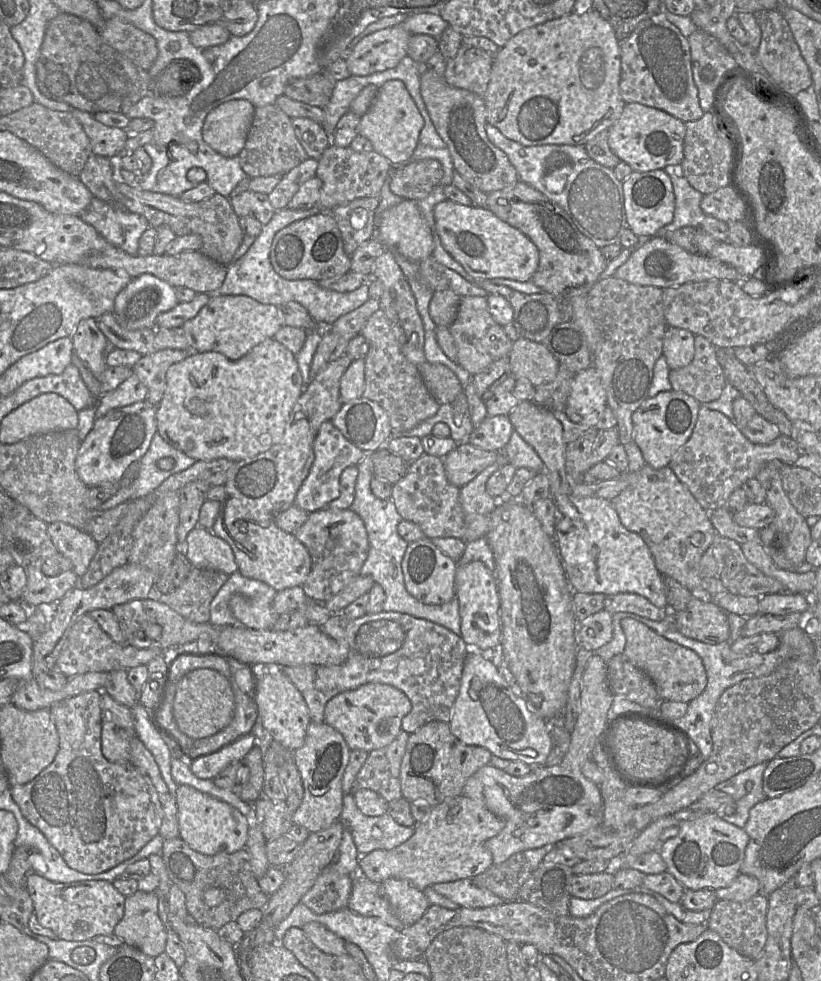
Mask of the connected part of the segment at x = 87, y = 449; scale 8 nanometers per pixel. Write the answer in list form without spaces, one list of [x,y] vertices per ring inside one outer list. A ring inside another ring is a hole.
[[[146,400],[111,410],[103,416],[96,417],[93,428],[82,441],[77,453],[75,466],[78,477],[87,487],[121,483],[130,465],[137,463],[146,454],[156,432],[156,407],[150,405]]]

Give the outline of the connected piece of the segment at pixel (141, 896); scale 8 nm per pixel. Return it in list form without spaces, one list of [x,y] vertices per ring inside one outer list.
[[[138,889],[126,897],[123,917],[113,935],[152,958],[165,952],[167,930],[158,914],[157,893]]]

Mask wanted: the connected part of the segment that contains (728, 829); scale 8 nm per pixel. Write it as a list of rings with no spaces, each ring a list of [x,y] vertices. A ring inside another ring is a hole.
[[[708,812],[700,817],[680,822],[679,833],[660,842],[659,853],[666,863],[667,871],[685,889],[713,890],[729,886],[740,874],[749,836],[743,828],[723,820],[718,813]]]

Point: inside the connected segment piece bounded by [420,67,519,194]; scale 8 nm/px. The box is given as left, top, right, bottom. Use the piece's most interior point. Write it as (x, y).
(459, 116)

